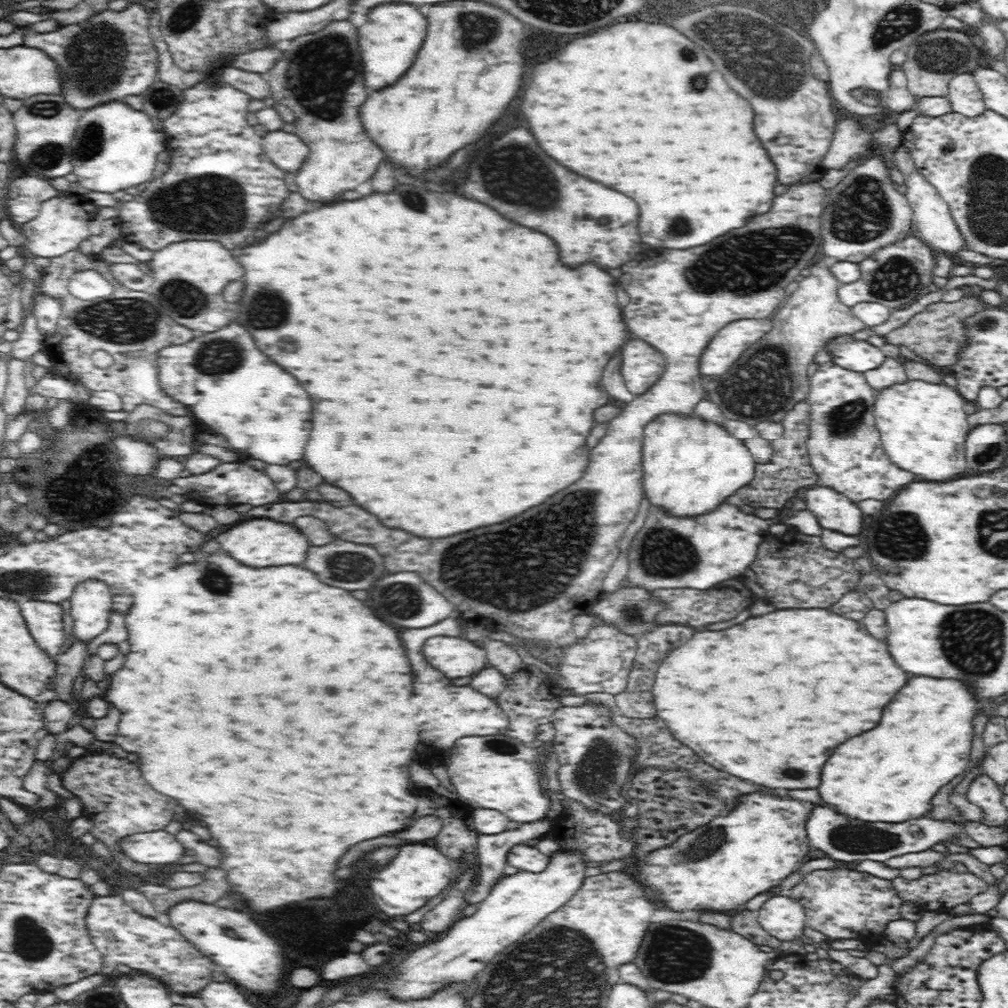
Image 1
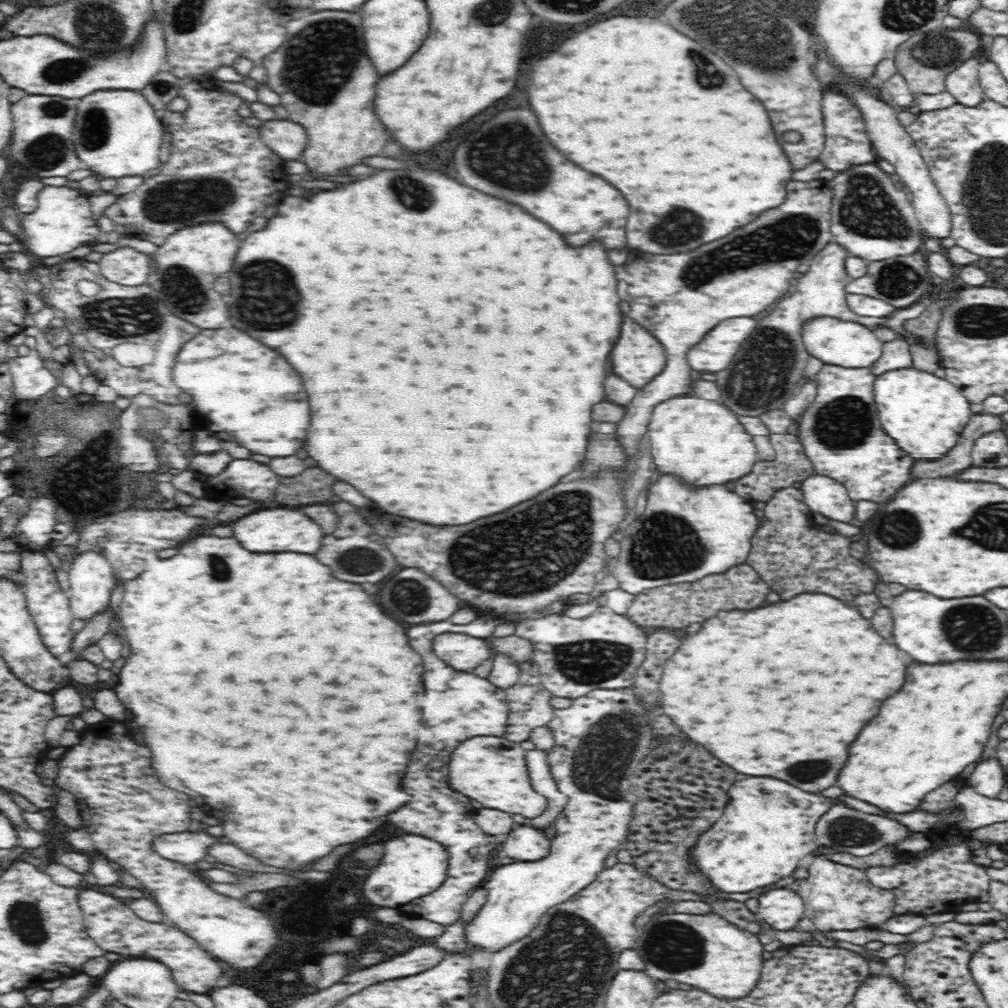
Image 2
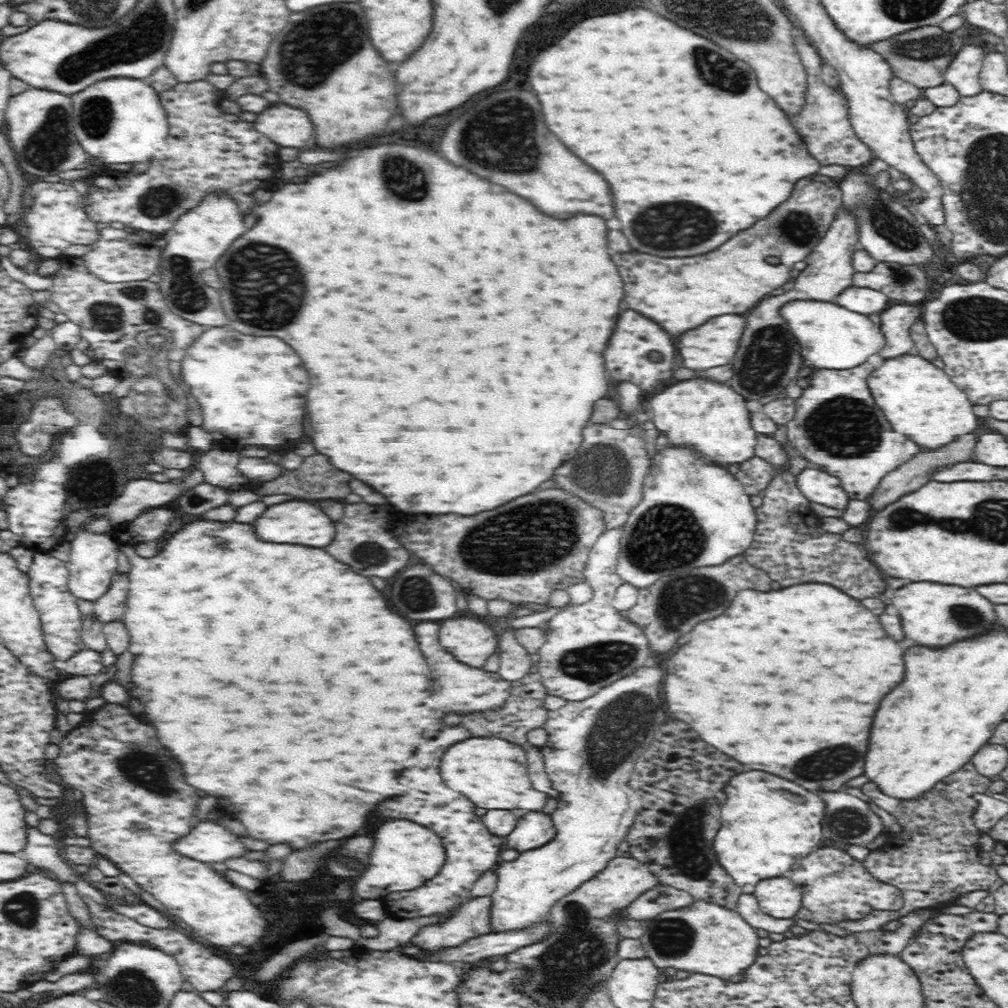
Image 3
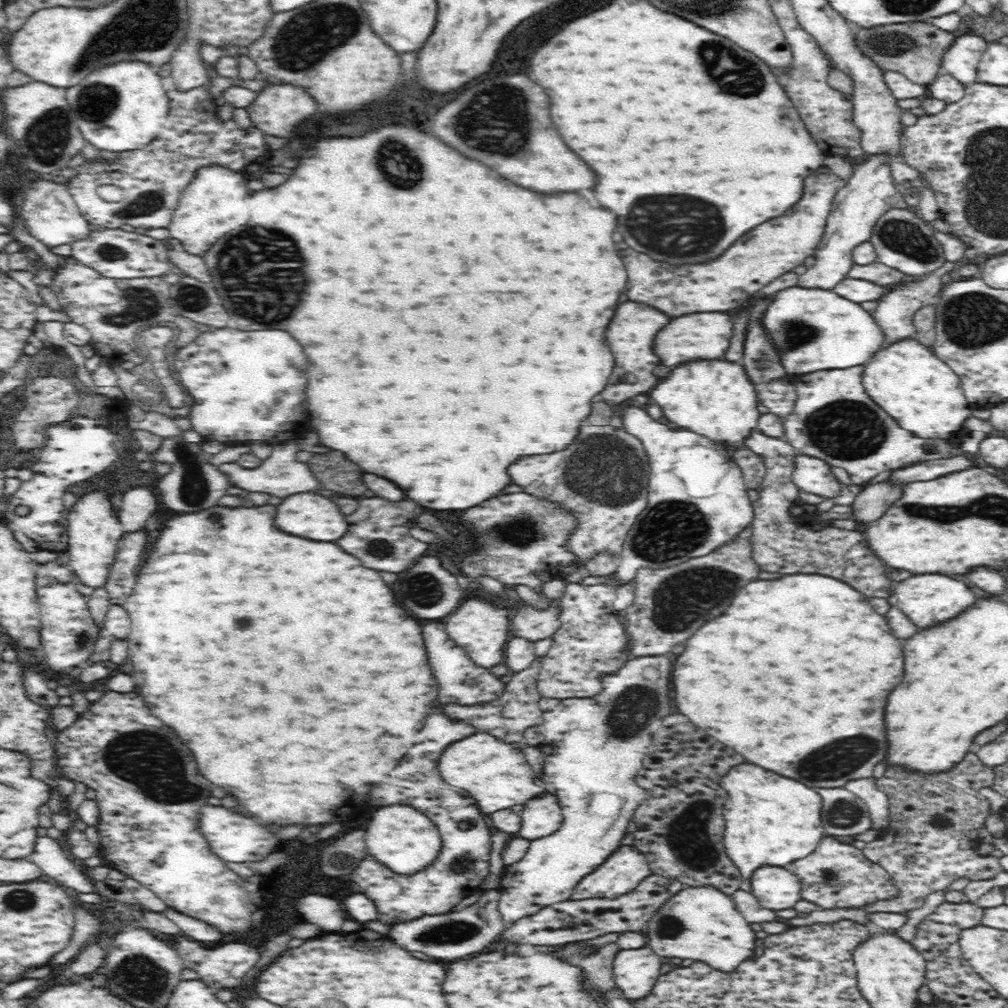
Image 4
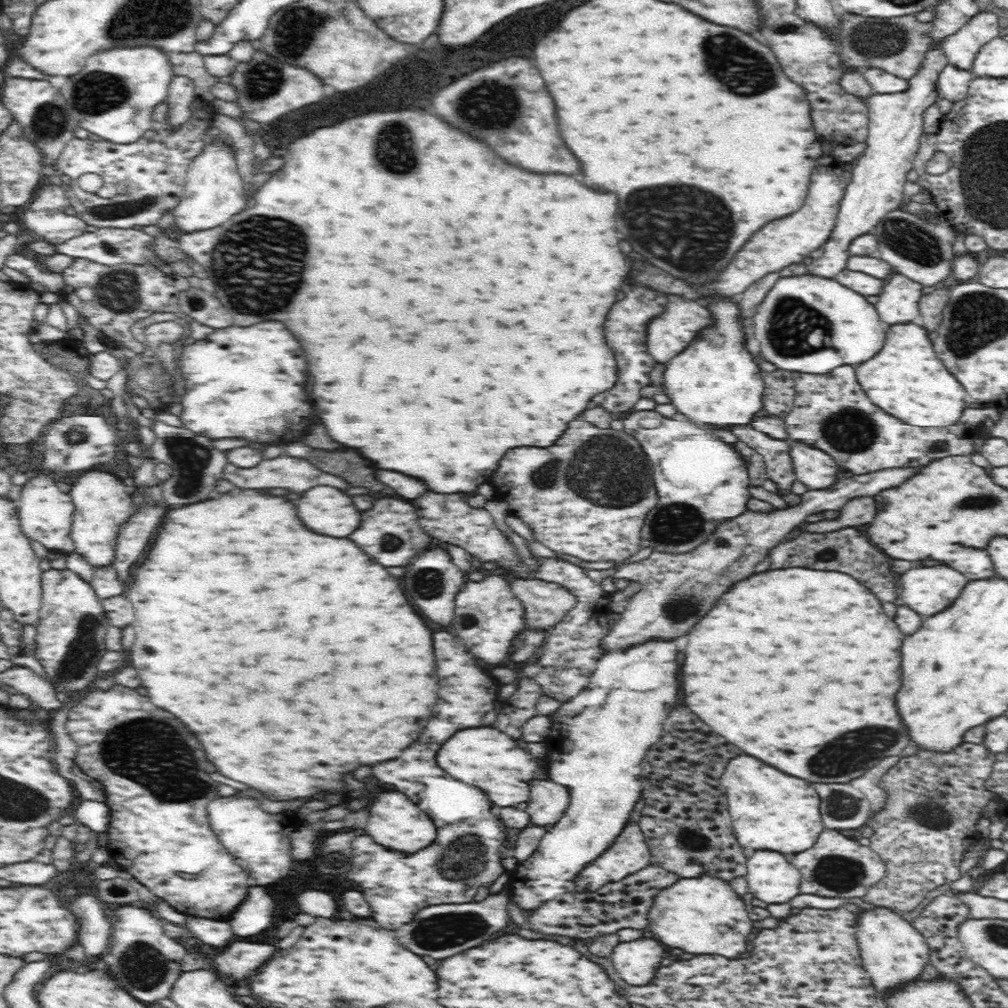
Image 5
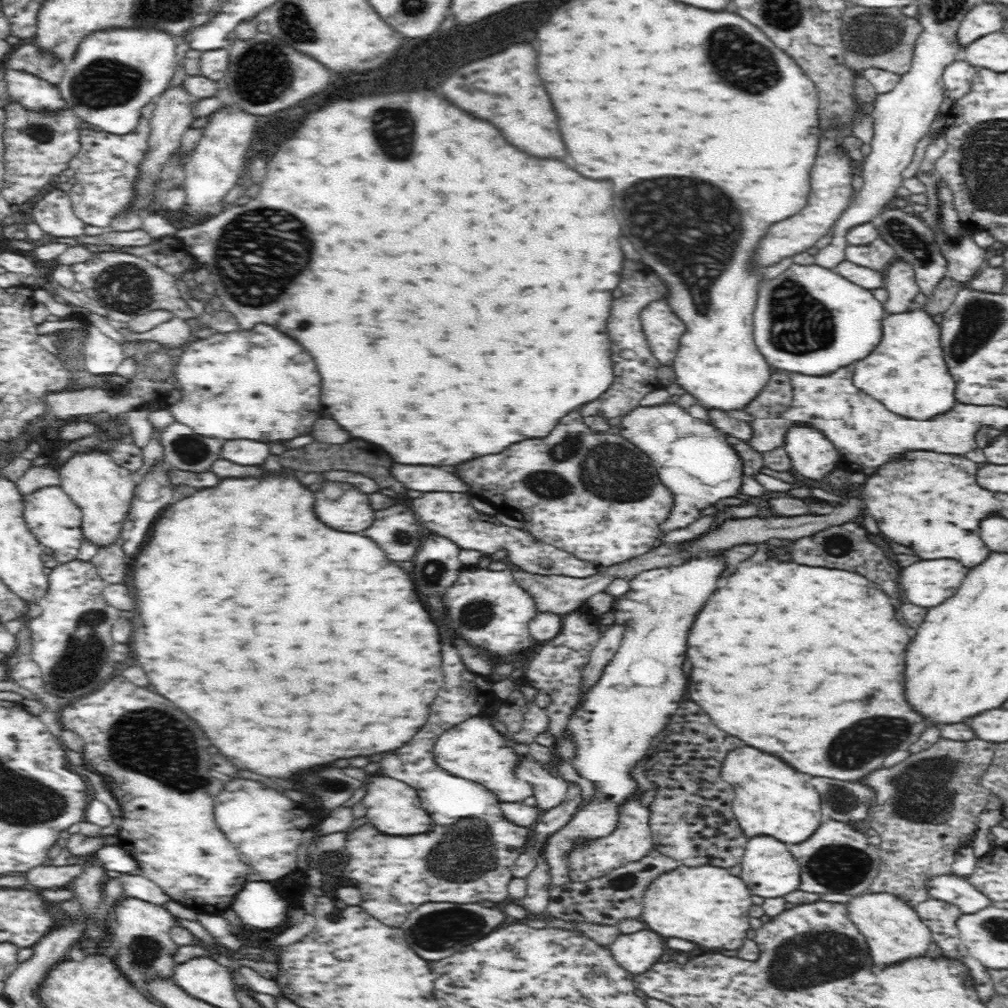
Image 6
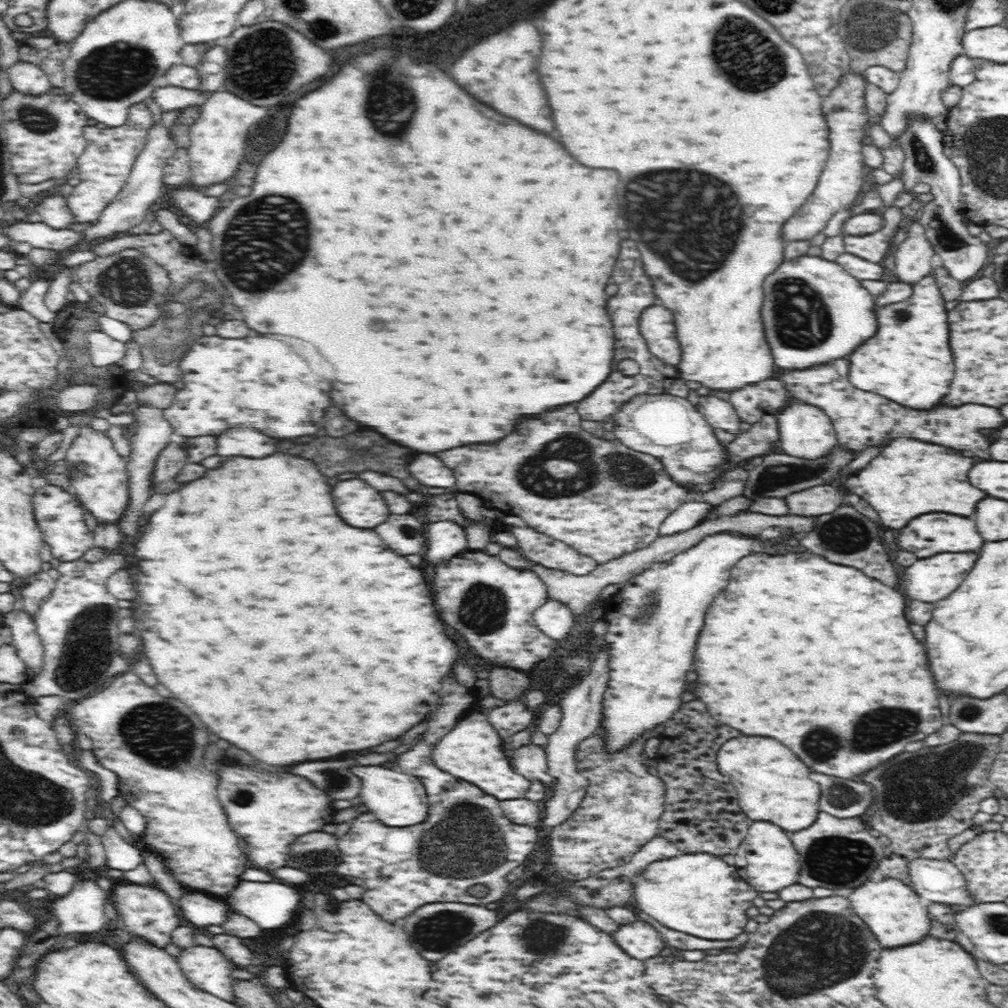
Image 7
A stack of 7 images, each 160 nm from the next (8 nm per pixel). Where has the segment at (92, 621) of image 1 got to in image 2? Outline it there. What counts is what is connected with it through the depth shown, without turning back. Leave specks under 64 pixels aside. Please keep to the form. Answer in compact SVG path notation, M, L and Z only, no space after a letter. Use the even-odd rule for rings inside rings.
M86 550L76 556L65 579L69 581L69 605L76 618L90 620L110 605L114 573L107 558L99 552Z

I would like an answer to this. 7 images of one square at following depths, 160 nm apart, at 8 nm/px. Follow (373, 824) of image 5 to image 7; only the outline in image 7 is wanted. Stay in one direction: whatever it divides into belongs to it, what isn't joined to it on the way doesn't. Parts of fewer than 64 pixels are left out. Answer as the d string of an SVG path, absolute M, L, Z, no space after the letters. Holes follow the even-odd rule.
M352 766L350 768L356 776L360 776L362 782L362 790L360 796L364 800L364 804L368 806L370 812L374 812L378 816L378 820L382 820L382 824L386 826L412 826L412 824L420 824L426 820L428 816L428 806L426 800L426 790L422 786L422 782L418 782L418 777L410 774L402 774L400 770L390 770L384 766Z

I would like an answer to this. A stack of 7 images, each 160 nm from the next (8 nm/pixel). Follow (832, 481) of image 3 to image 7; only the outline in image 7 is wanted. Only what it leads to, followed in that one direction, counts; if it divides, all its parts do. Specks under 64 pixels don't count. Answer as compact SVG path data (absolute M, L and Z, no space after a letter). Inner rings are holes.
M796 398L790 400L775 417L778 421L780 446L790 457L816 460L816 458L826 457L826 454L839 444L835 428L827 414L822 414L822 410L814 410L814 406L798 404Z

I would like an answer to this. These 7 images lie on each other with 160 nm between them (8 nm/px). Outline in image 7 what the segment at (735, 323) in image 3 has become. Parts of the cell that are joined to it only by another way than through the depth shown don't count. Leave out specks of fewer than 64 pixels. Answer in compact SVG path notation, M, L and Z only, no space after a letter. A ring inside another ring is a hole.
M664 305L644 309L639 328L649 351L666 364L677 366L681 361L681 347L676 336L675 319Z

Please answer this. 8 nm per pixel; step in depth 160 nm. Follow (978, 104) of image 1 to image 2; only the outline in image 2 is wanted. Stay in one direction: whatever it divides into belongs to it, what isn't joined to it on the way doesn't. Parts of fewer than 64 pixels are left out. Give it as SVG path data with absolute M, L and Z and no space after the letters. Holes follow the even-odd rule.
M970 57L945 78L946 91L964 106L976 106L985 99L978 71L980 63L976 57Z

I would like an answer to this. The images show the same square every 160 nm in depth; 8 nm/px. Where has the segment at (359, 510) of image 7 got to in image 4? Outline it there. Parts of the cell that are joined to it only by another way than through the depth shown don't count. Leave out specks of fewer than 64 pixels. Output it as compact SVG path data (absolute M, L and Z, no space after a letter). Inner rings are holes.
M308 491L306 494L296 494L284 498L284 502L278 506L276 514L276 524L284 532L304 536L310 540L322 540L322 542L334 542L346 534L347 520L340 507L335 503L334 498L326 497L314 491Z

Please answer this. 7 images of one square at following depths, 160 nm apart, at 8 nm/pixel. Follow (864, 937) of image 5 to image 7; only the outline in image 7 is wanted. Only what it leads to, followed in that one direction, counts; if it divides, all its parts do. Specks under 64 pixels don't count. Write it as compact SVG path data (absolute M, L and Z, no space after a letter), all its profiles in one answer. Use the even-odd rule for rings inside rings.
M897 878L866 880L862 886L852 889L847 897L853 911L867 924L882 949L894 949L920 942L930 932L931 922L926 903L912 884L903 884Z

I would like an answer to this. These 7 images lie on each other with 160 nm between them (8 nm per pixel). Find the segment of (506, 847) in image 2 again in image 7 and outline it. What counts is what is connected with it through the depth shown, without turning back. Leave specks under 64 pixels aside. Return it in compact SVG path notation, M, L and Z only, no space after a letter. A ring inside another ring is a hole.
M530 742L518 749L518 754L512 756L512 766L518 774L544 782L545 786L554 786L554 779L548 770L548 755L544 746Z

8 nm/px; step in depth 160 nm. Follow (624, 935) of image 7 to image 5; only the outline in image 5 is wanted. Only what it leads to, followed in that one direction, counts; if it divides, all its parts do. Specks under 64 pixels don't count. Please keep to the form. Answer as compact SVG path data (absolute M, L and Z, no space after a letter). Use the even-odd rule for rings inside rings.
M652 937L617 944L609 956L618 974L630 986L644 986L654 978L664 958L665 946Z

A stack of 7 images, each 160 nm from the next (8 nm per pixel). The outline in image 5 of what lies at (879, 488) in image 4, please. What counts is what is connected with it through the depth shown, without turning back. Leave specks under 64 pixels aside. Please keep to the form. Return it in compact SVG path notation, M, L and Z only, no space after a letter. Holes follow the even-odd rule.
M864 496L864 498L854 497L844 504L838 512L836 520L824 518L818 522L805 521L802 526L804 528L800 528L800 533L827 533L847 527L868 524L876 516L876 502L870 496Z

